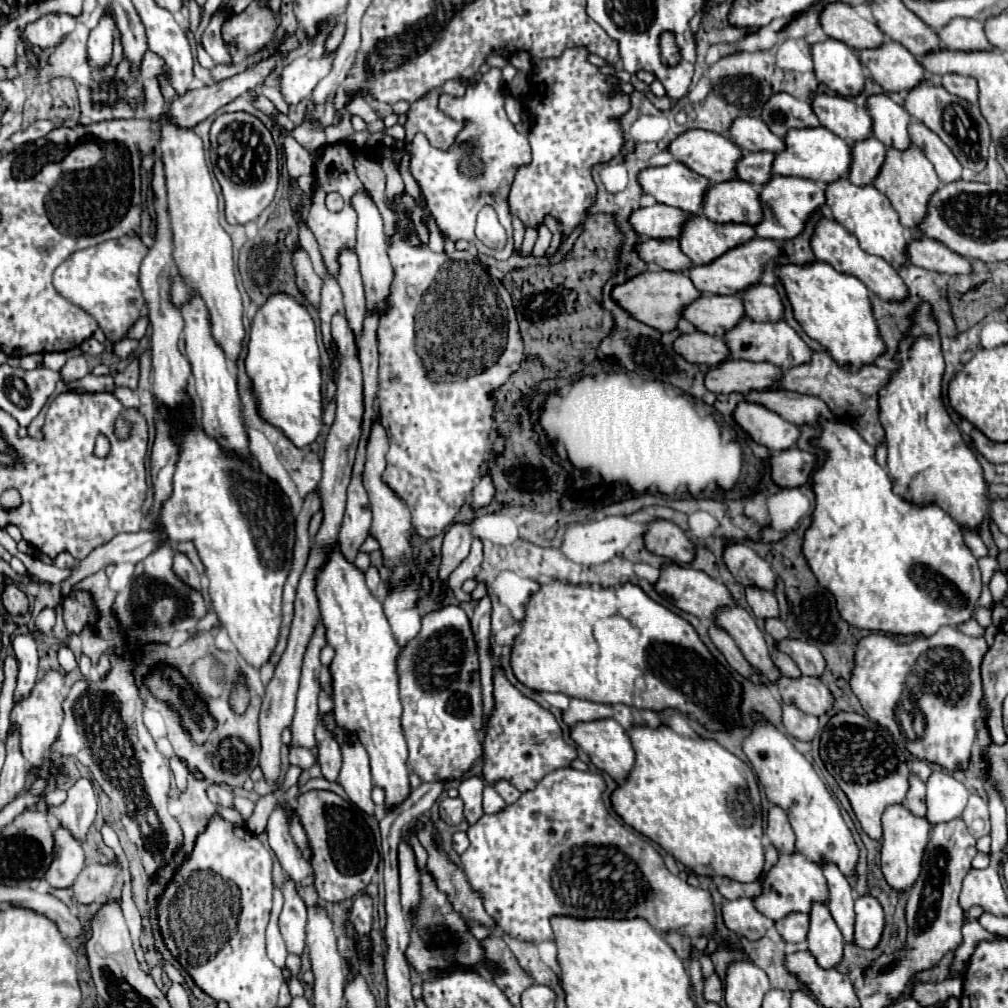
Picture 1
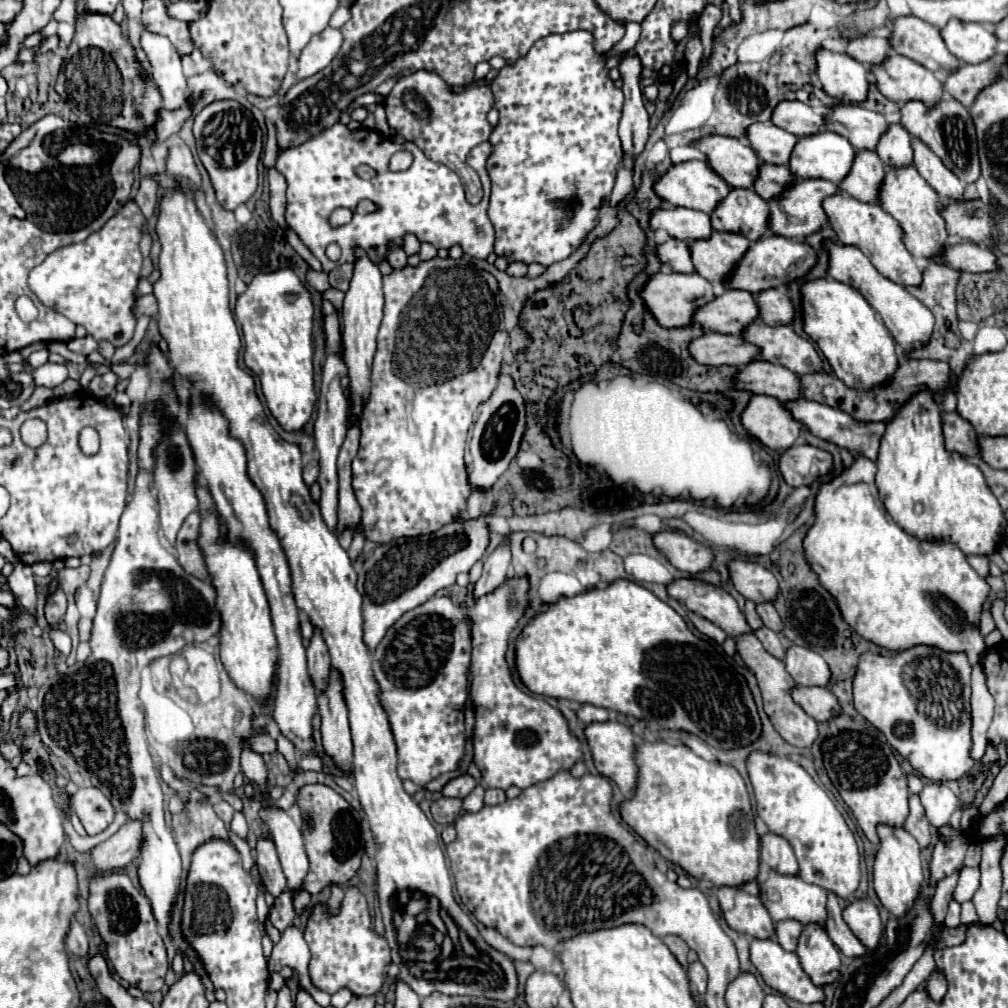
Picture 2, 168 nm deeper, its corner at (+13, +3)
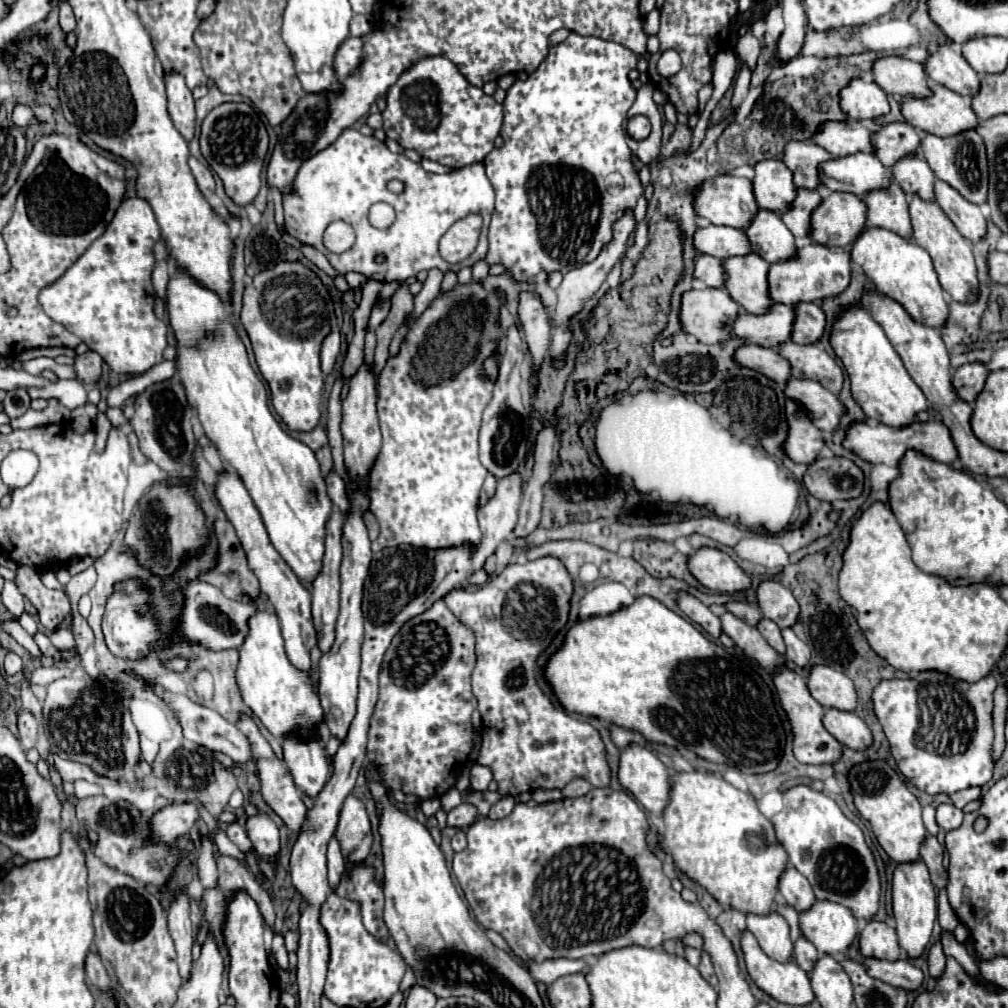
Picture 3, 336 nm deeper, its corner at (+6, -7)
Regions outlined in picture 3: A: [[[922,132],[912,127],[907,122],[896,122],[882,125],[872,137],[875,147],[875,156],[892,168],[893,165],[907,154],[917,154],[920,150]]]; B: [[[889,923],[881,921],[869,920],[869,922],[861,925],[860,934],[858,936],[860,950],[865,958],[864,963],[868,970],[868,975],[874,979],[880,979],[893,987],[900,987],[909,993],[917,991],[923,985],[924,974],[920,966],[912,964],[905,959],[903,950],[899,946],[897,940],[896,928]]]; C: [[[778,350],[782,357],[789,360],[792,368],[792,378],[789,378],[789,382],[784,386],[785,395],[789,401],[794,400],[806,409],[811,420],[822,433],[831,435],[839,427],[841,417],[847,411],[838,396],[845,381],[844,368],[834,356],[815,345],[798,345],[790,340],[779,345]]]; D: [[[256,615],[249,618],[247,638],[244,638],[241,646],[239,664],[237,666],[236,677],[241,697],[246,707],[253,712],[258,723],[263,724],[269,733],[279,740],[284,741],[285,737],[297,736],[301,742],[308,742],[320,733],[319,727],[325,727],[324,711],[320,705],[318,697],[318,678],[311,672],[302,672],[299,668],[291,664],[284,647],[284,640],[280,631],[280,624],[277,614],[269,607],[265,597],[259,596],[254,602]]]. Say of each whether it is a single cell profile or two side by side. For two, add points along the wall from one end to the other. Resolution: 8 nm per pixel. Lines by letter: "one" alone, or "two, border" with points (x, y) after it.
A: one
B: two, border (903, 957), (894, 961), (870, 957), (865, 958)
C: two, border (792, 378), (816, 380), (837, 395)
D: one

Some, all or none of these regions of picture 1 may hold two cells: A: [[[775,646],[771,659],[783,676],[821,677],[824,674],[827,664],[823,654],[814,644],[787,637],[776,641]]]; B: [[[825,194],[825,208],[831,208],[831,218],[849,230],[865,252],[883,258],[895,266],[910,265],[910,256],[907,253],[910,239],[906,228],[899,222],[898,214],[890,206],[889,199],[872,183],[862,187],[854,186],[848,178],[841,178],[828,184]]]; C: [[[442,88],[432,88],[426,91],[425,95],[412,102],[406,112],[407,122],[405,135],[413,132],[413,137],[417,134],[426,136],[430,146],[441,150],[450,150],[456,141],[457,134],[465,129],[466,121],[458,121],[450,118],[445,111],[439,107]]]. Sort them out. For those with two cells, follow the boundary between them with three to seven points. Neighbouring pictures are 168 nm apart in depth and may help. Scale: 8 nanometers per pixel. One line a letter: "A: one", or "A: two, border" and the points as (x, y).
A: two, border (776, 647), (790, 657), (801, 674)
B: one
C: one

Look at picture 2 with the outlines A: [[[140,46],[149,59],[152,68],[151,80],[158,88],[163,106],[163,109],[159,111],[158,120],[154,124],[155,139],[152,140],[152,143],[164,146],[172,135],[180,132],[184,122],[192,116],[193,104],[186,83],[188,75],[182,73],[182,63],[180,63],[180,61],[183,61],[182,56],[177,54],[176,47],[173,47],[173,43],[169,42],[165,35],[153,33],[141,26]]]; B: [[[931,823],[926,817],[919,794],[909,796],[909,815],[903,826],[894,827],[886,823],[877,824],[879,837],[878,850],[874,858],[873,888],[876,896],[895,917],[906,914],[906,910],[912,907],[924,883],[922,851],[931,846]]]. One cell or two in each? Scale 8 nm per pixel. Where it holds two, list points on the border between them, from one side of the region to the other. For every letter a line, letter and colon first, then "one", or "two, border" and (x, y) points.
A: two, border (190, 101), (175, 109), (163, 108)
B: two, border (903, 826), (914, 838), (923, 849)

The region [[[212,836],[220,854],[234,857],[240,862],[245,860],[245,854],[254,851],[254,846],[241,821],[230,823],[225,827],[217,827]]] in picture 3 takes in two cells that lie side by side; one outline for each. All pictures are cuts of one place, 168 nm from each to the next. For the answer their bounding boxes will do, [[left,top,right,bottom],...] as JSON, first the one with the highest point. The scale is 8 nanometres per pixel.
[[223,821,254,854],[212,827,245,862]]

